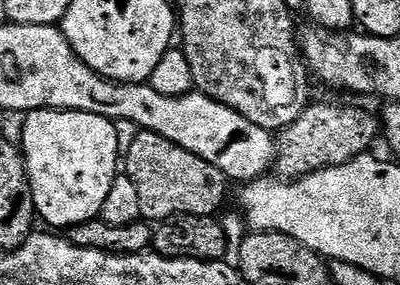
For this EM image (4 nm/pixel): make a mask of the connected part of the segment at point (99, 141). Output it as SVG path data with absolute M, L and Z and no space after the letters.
M40 108L37 112L29 112L25 118L22 141L24 161L28 167L30 186L34 194L36 215L44 220L49 229L67 230L75 224L84 224L88 220L99 217L102 206L106 202L106 194L110 194L110 186L116 181L118 169L116 163L122 160L122 144L116 133L117 125L111 120L89 112L70 112L58 108Z

